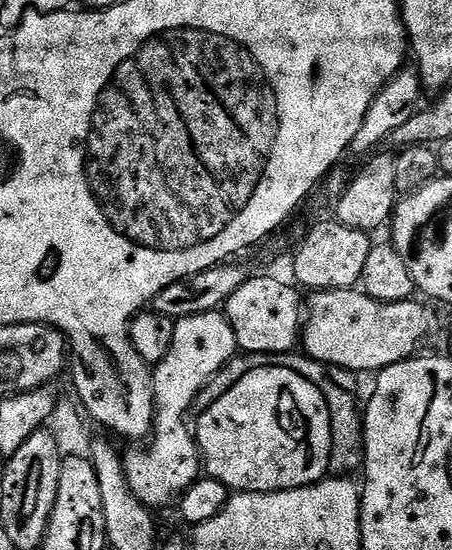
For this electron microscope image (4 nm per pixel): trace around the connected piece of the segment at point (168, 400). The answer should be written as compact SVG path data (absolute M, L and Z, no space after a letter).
M220 310L183 317L175 322L175 337L163 361L152 368L153 373L153 430L146 451L133 451L124 456L125 476L135 496L144 507L158 509L168 503L176 504L181 496L198 482L197 474L203 471L201 450L197 447L194 432L185 424L189 406L195 393L227 361L238 354L237 334L229 319Z

